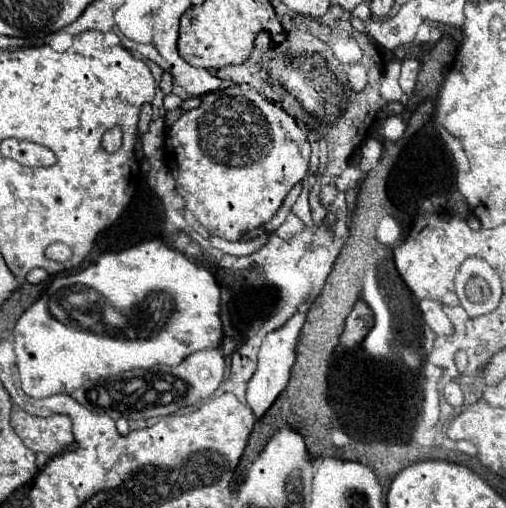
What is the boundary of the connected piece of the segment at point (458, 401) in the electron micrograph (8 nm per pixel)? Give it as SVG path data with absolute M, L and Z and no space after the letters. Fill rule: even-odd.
M452 381L452 383L448 383L446 387L444 387L444 397L446 397L446 401L452 405L452 407L462 407L462 401L464 401L464 397L462 397L462 391L460 391L460 385L456 383L456 381Z

